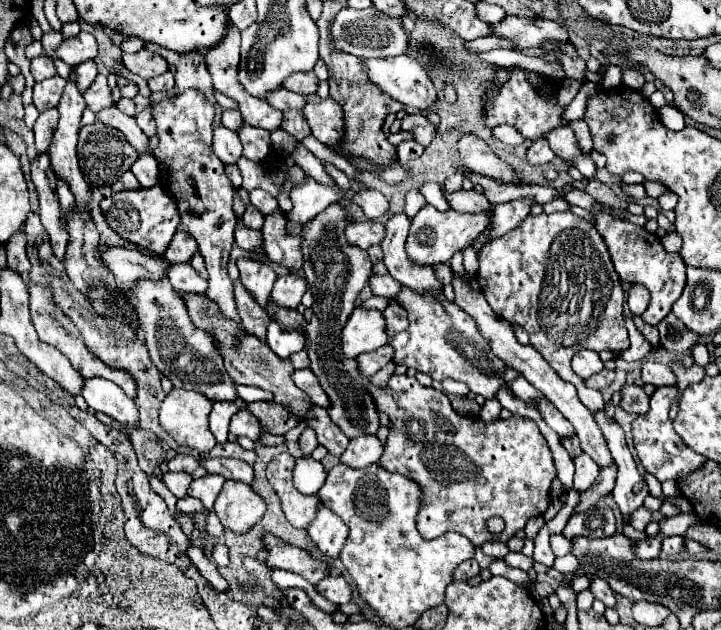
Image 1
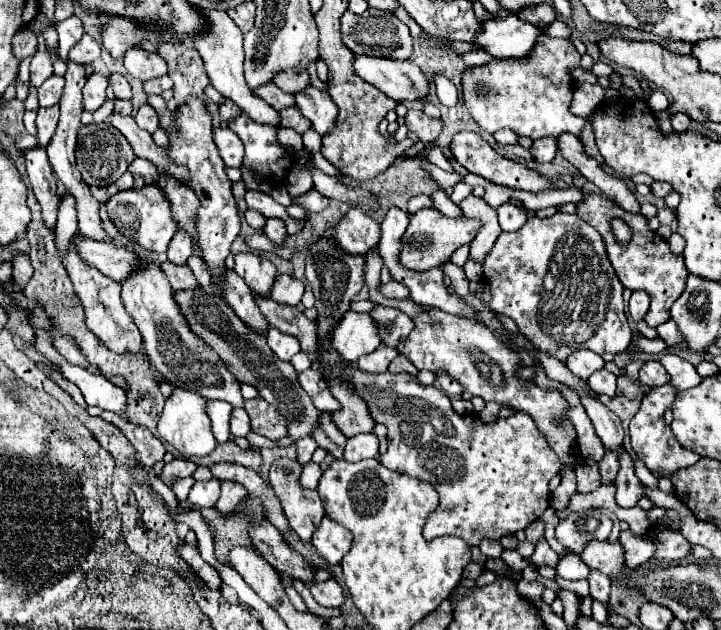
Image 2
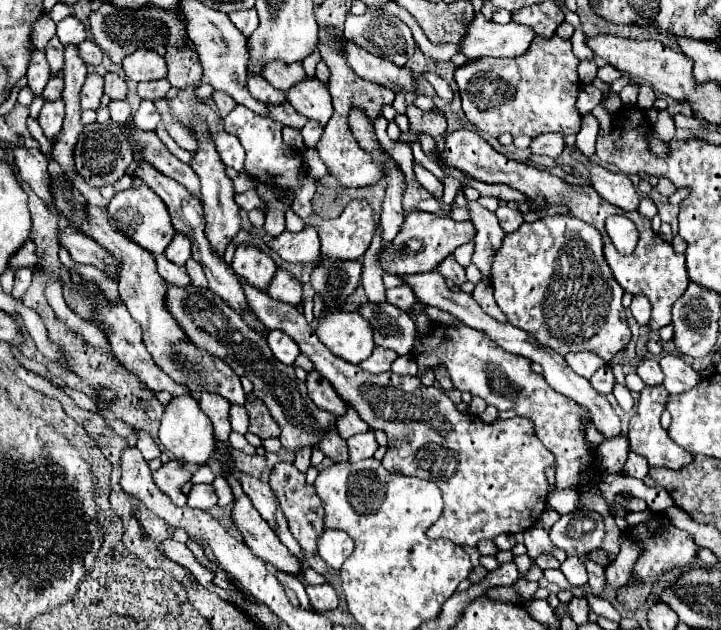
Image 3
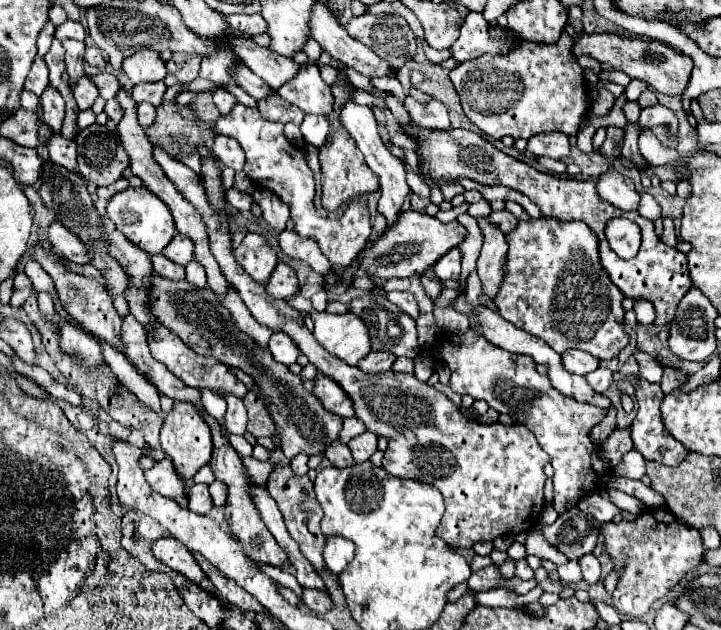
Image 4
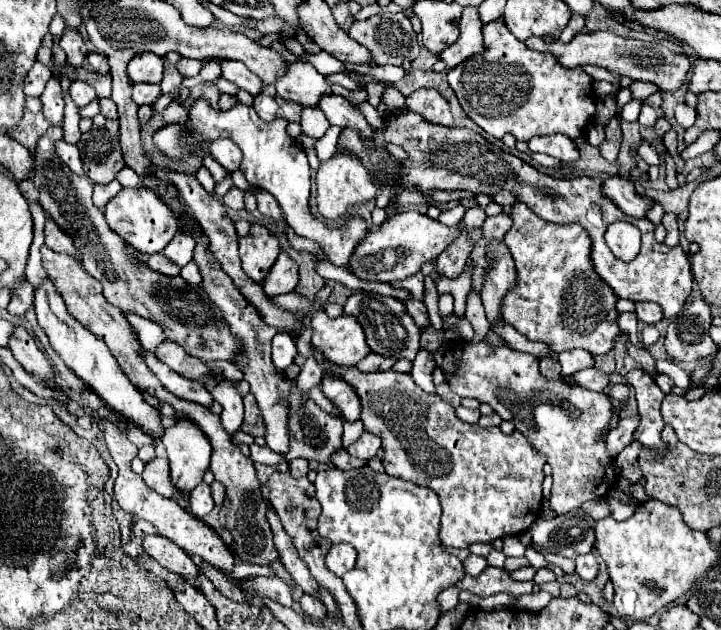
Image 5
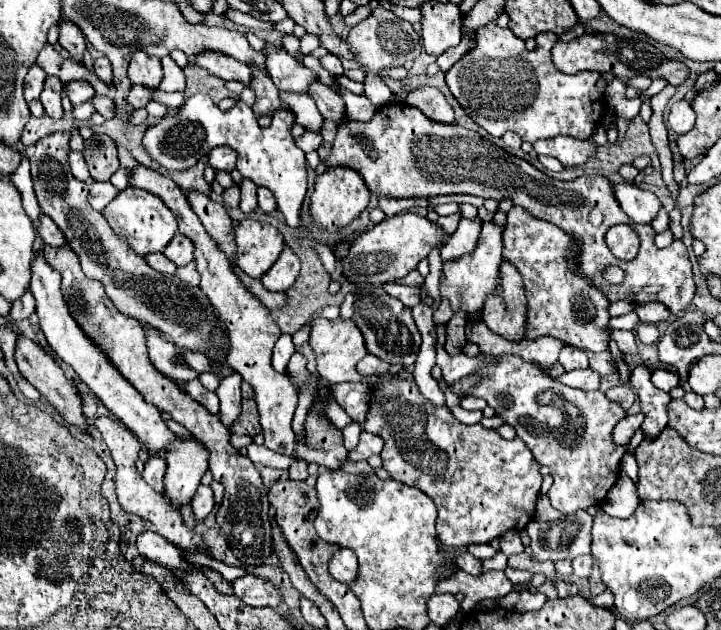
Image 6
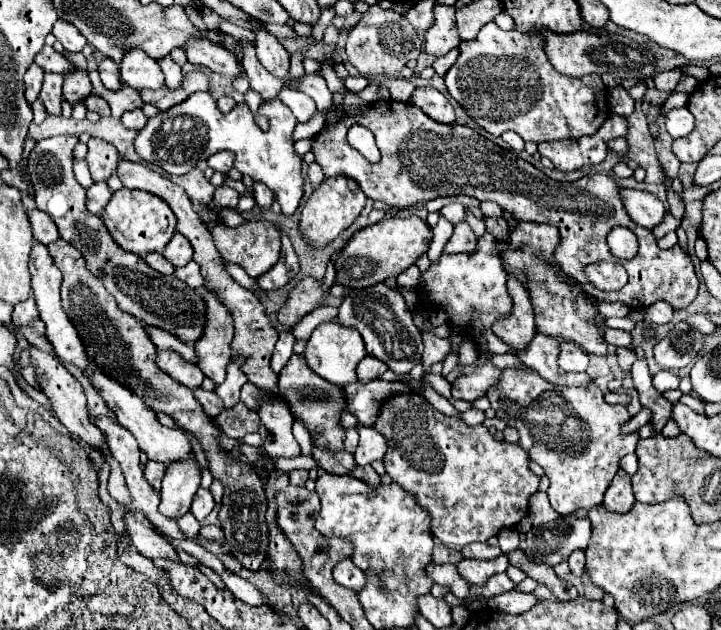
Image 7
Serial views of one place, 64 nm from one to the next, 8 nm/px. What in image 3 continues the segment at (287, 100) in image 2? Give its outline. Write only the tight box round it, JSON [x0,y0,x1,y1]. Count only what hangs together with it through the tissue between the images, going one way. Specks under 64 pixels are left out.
[246,76,284,104]

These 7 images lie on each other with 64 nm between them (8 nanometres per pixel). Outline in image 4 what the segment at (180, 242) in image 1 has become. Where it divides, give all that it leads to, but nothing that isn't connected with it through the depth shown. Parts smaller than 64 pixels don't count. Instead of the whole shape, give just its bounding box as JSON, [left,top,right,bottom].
[162,234,192,266]

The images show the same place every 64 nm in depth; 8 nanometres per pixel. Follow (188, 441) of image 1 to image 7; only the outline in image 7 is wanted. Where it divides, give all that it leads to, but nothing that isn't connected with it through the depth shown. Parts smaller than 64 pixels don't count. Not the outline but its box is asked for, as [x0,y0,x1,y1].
[160,460,200,520]

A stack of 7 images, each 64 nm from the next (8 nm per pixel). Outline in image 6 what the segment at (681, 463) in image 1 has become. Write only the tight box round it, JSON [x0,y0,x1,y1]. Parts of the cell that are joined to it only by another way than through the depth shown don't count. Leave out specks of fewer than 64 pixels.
[630,366,672,438]

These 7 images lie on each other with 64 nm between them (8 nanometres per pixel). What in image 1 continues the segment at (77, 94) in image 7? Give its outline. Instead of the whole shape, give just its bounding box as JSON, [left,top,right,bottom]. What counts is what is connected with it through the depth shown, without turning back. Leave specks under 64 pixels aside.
[84,74,112,112]

